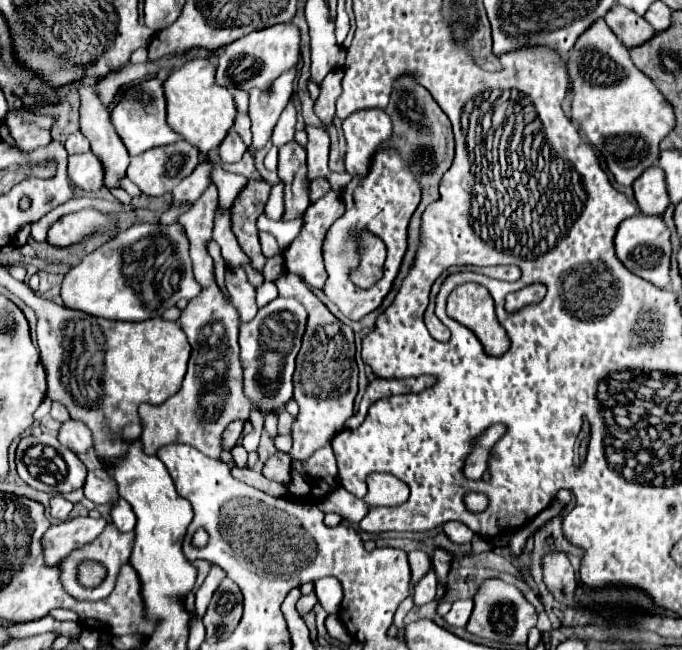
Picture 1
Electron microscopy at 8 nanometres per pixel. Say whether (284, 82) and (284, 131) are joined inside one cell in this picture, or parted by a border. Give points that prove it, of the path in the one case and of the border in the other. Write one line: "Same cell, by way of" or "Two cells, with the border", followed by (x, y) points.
Two cells, with the border (271, 141), (274, 127), (276, 126), (276, 123), (278, 122), (278, 119), (280, 118), (282, 111), (286, 108), (288, 101), (291, 99)

